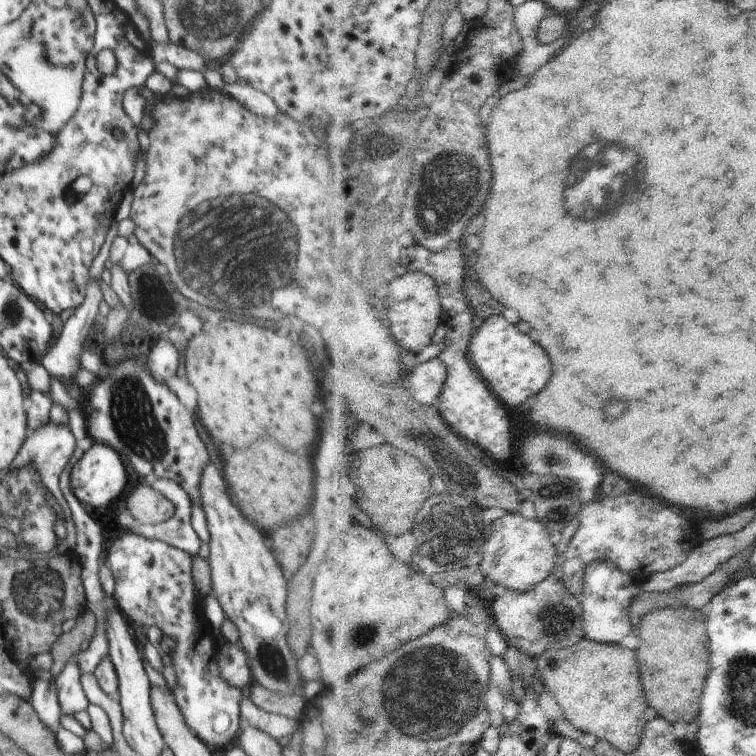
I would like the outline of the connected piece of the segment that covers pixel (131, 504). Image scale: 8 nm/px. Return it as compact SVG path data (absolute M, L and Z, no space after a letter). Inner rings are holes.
M139 484L132 490L126 508L141 526L160 524L174 516L174 504L147 484Z

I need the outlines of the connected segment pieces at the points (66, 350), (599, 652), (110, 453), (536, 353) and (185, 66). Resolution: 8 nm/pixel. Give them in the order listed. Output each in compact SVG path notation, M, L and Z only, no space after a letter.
M107 268L105 273L96 276L88 283L88 288L86 291L86 298L84 302L78 308L75 308L74 314L64 322L64 326L62 326L62 332L60 332L59 339L54 340L48 352L44 354L41 360L41 365L49 372L50 375L54 376L59 382L62 384L67 383L70 388L76 388L76 383L74 382L74 378L79 369L82 369L80 366L80 354L82 354L82 344L84 344L84 340L86 340L86 336L88 336L88 332L90 332L90 328L92 326L96 326L96 322L100 319L98 314L99 304L102 300L104 300L104 296L102 296L102 290L100 290L100 282L106 282L108 279L107 276Z
M584 639L572 648L548 650L538 657L539 672L547 690L552 694L565 718L585 733L596 735L599 740L608 739L620 750L633 753L640 750L644 740L644 729L648 718L646 710L651 706L642 680L639 652L618 644Z
M95 442L72 467L70 488L74 496L84 504L90 504L96 508L112 502L122 494L128 482L124 464L125 462L122 462L120 454L114 448Z
M504 314L492 315L477 331L472 341L470 359L480 374L492 384L494 392L514 408L526 404L532 396L538 397L546 390L554 374L554 364L542 344L532 338L531 333L522 332Z
M152 39L149 42L150 52L155 63L170 63L179 70L193 70L204 73L207 68L202 54L194 52L182 45L160 44Z

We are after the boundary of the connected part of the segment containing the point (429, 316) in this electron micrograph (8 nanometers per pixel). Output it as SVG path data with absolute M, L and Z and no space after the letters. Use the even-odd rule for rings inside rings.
M422 271L410 272L403 277L396 277L390 285L384 305L394 336L402 344L402 348L415 354L432 344L438 328L447 321L438 281Z

